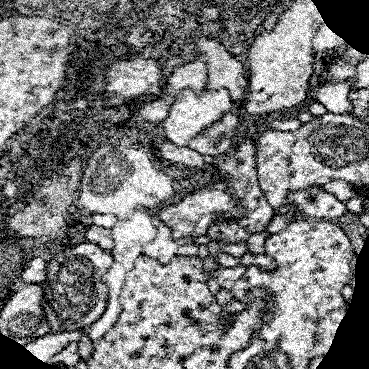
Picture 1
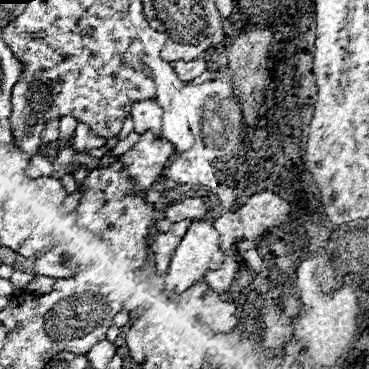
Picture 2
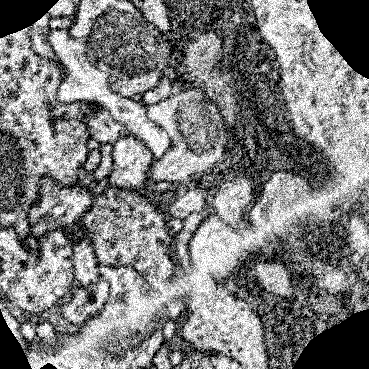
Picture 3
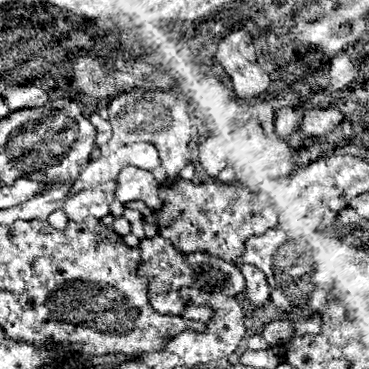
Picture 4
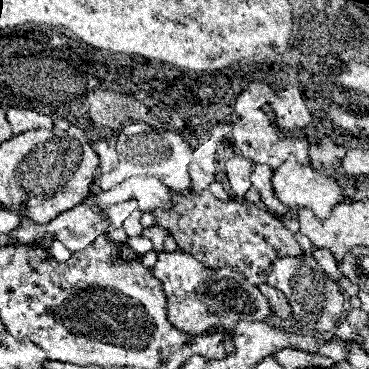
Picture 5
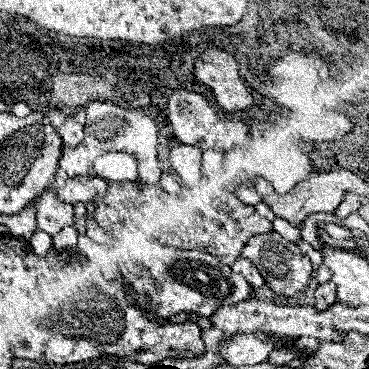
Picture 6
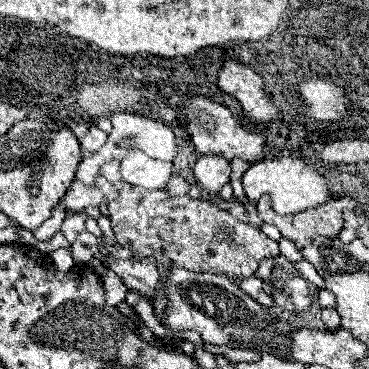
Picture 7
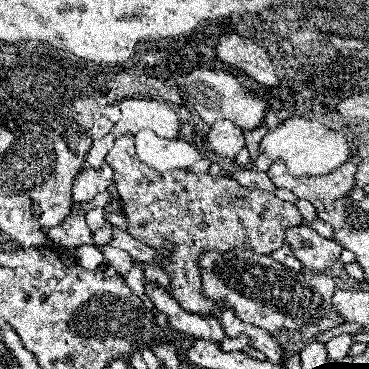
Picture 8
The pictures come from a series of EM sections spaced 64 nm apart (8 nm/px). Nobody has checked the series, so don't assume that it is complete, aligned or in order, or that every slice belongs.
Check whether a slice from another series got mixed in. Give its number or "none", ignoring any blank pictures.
none

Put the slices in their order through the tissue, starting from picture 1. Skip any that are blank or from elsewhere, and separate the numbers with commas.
1, 2, 3, 4, 5, 6, 7, 8

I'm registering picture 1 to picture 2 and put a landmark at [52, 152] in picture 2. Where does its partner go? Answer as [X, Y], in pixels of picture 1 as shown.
[255, 276]

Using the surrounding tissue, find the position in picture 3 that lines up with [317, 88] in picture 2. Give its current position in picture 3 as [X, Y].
[279, 59]

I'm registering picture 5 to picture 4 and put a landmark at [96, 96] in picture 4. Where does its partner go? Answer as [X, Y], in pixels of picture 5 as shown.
[103, 127]

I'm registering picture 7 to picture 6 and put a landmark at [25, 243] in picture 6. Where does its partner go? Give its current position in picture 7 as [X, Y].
[43, 251]

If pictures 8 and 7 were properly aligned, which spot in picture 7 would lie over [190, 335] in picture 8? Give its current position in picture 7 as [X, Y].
[158, 355]

